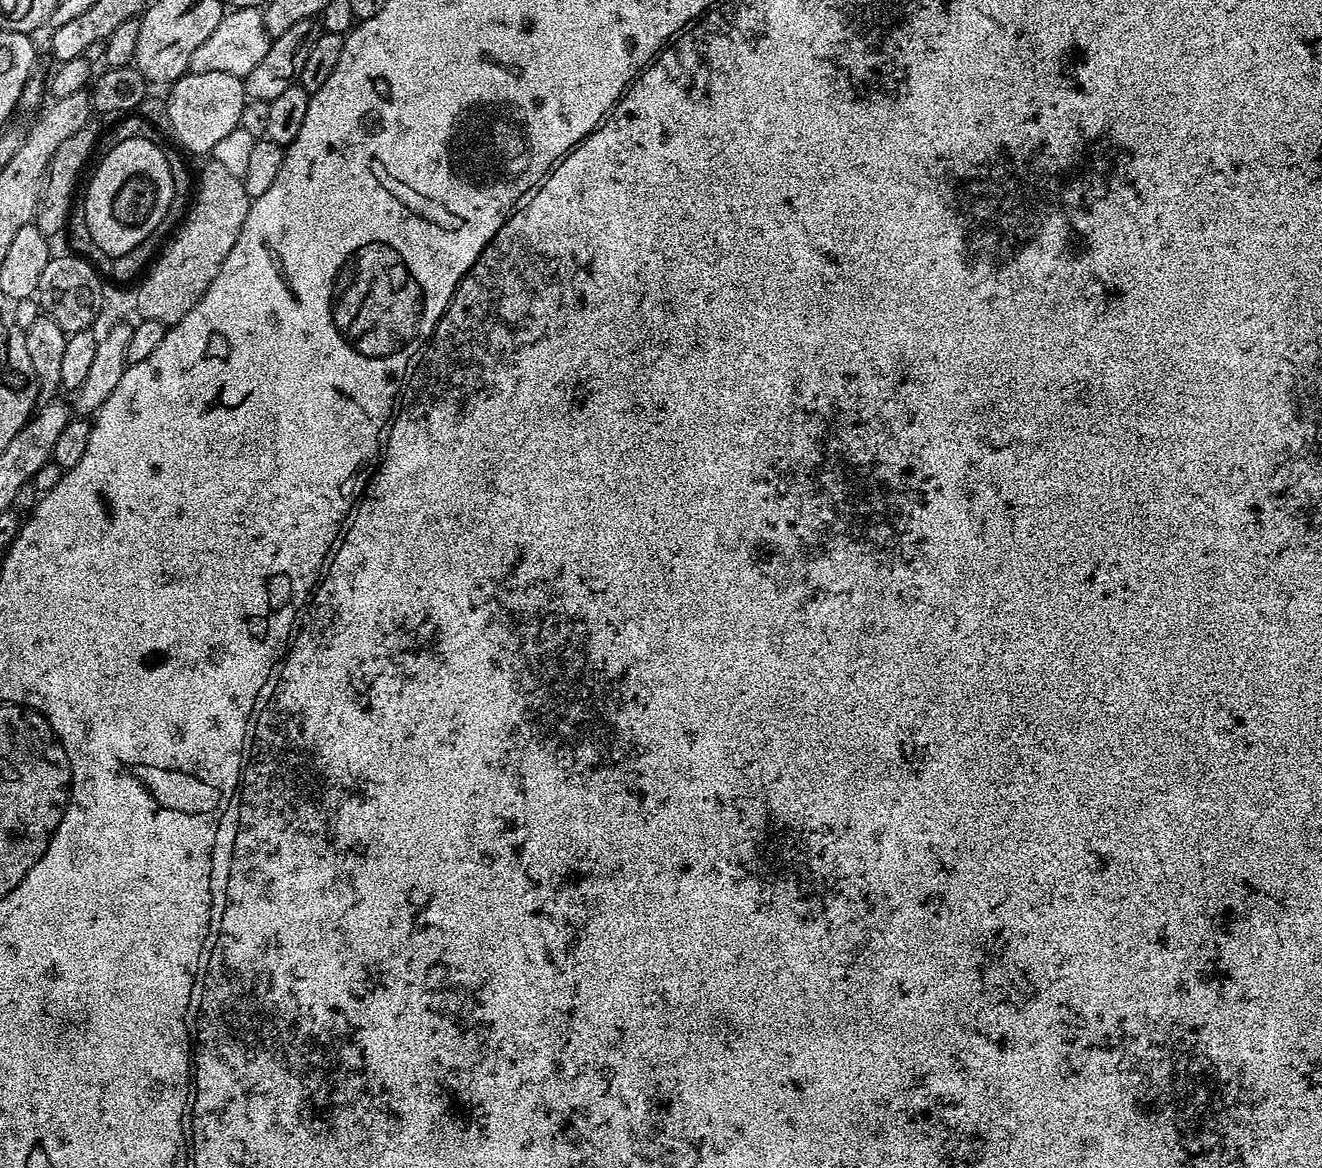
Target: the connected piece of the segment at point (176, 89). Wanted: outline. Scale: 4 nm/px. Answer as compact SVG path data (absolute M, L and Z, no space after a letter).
M189 71L167 89L166 99L170 124L173 127L171 135L175 143L188 154L191 152L210 154L225 134L239 128L246 97L244 82L239 76L221 72L198 74Z

